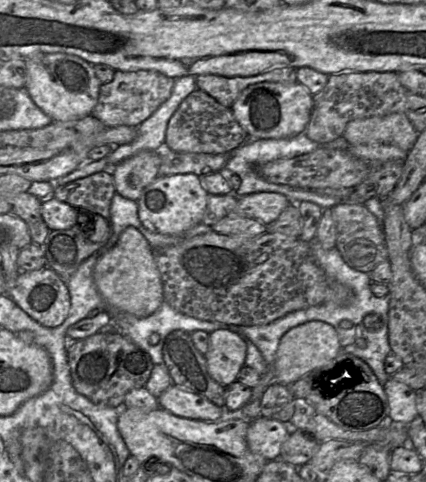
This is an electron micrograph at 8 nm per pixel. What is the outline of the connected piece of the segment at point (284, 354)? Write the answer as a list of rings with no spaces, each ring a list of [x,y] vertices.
[[[308,321],[287,331],[281,338],[273,365],[275,381],[290,386],[309,372],[327,364],[341,352],[335,328],[323,321]]]

